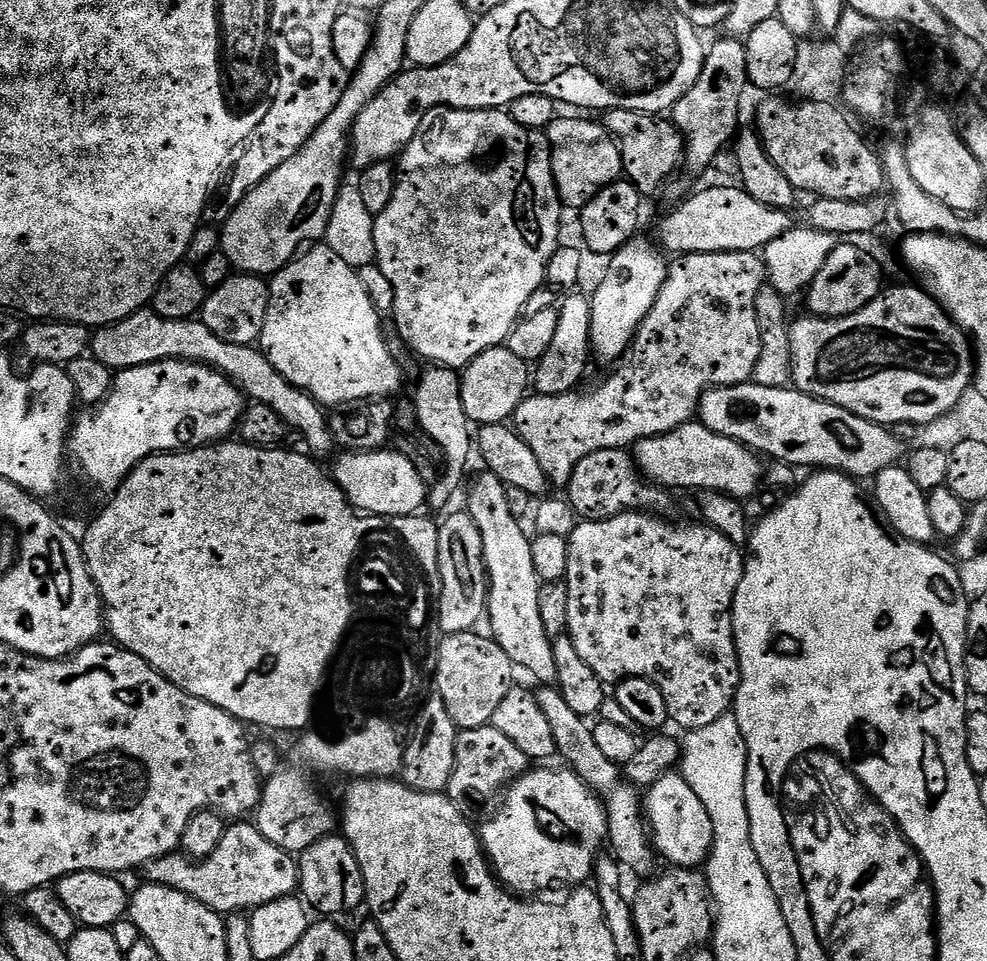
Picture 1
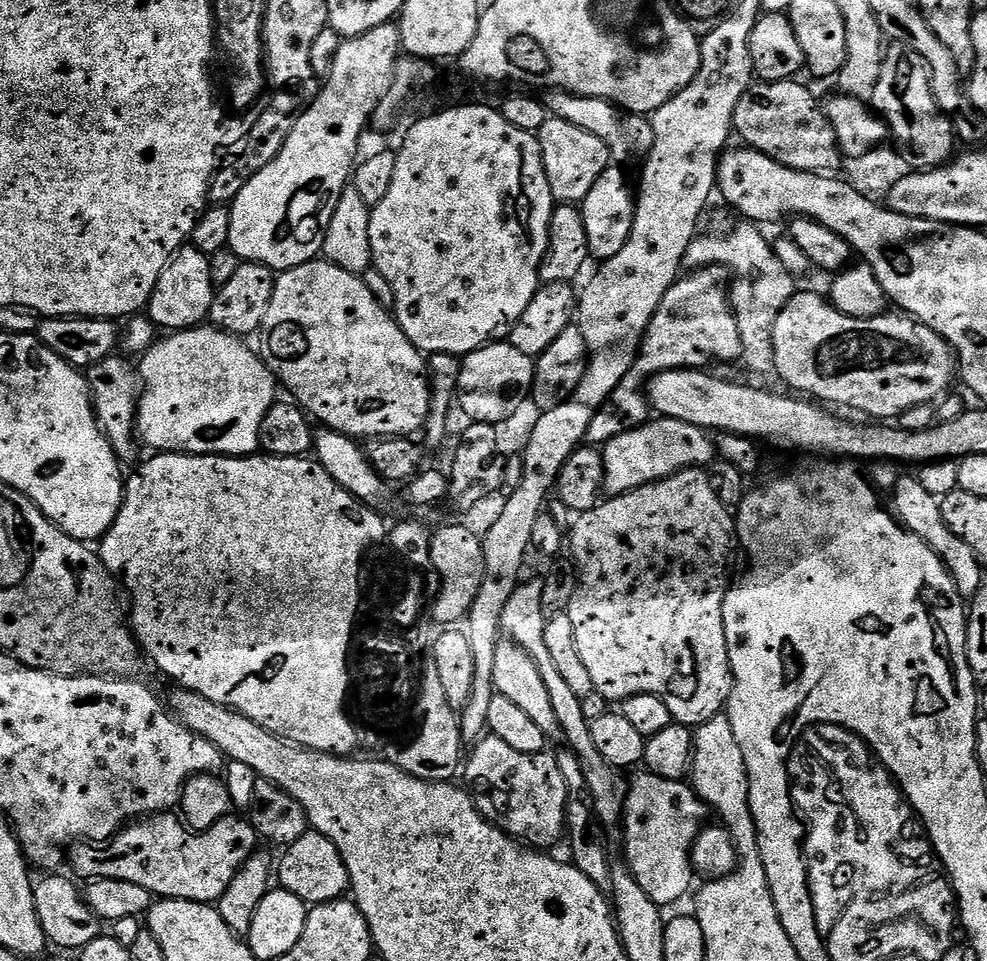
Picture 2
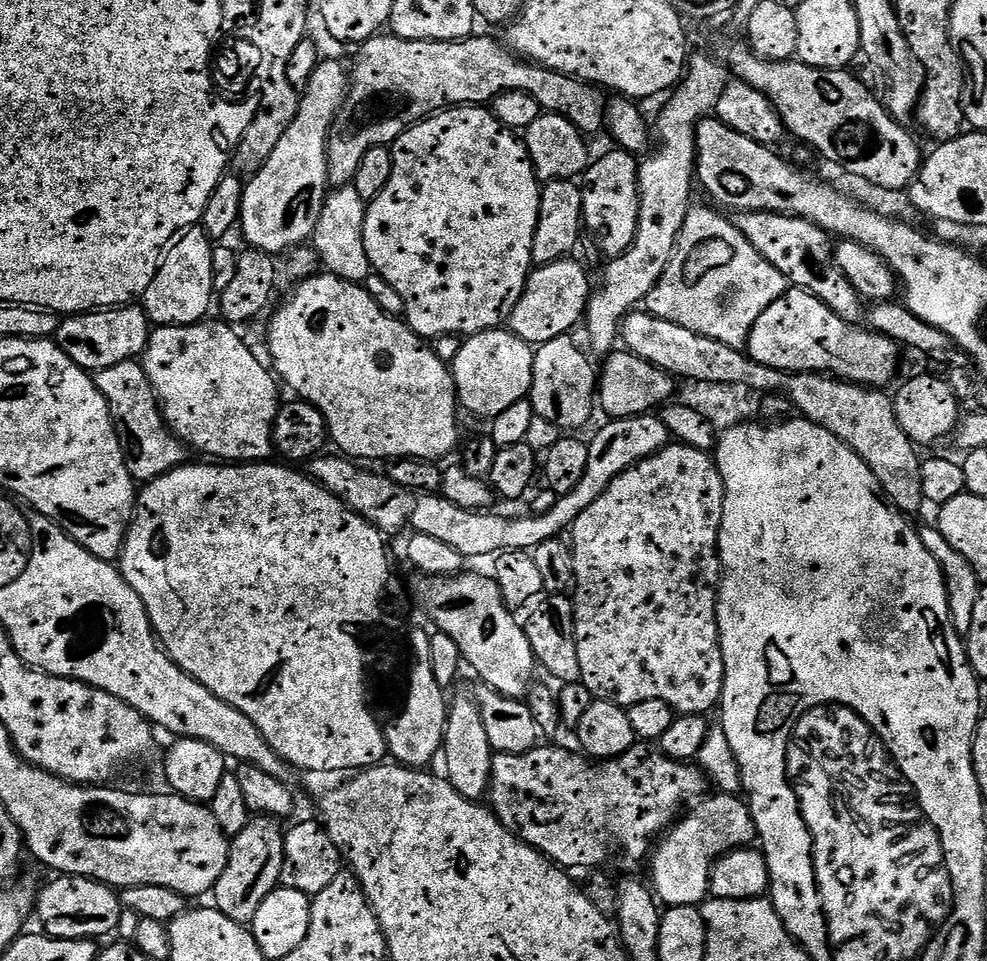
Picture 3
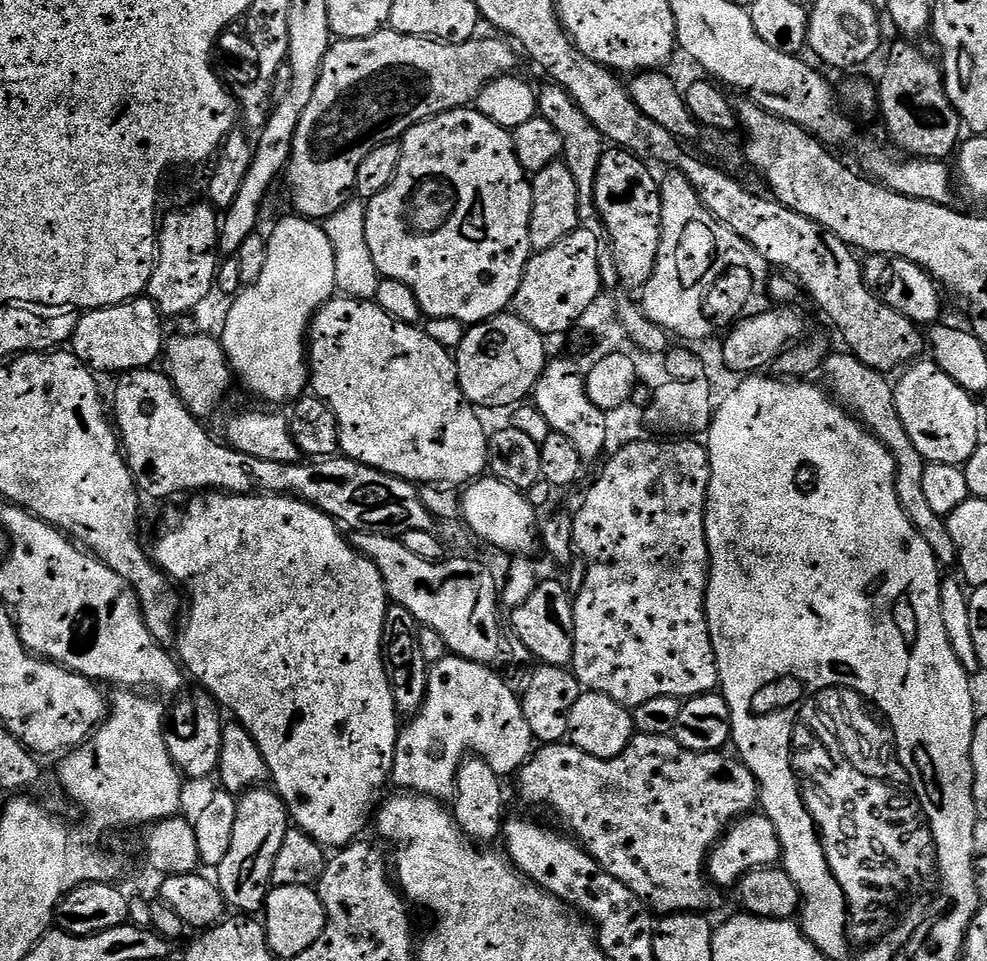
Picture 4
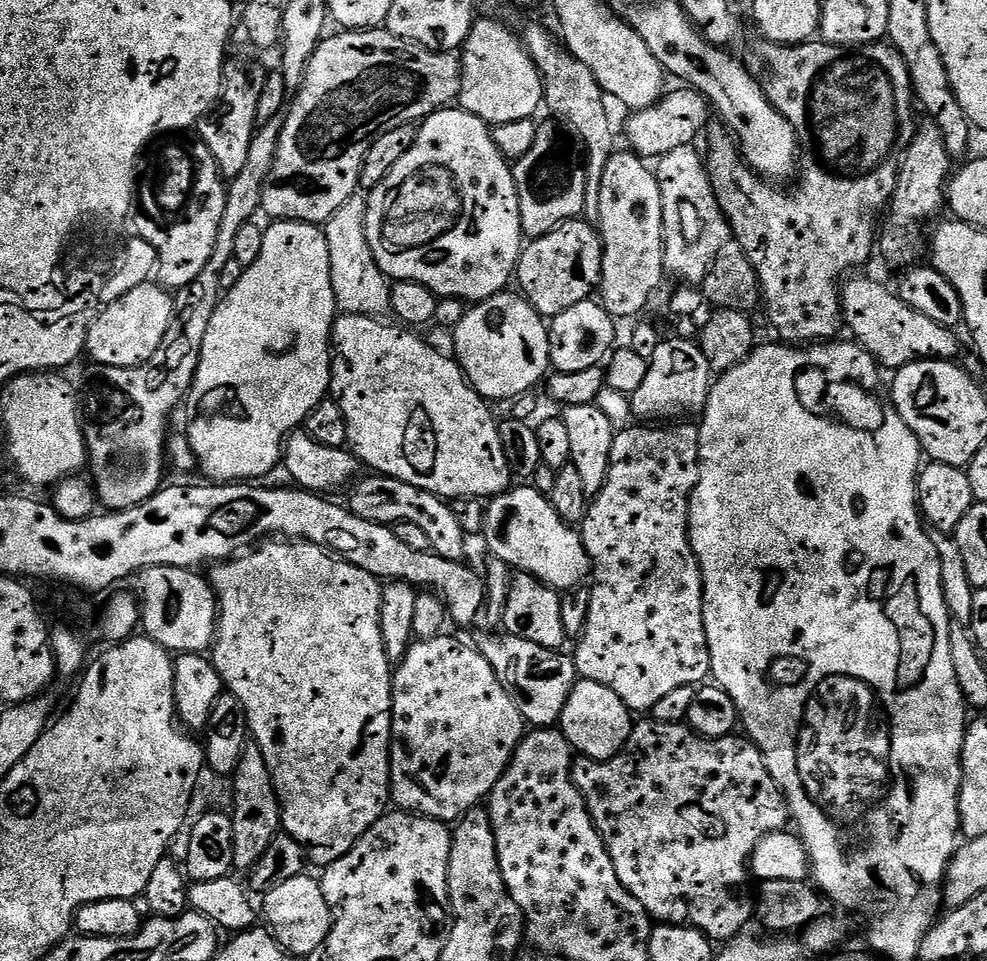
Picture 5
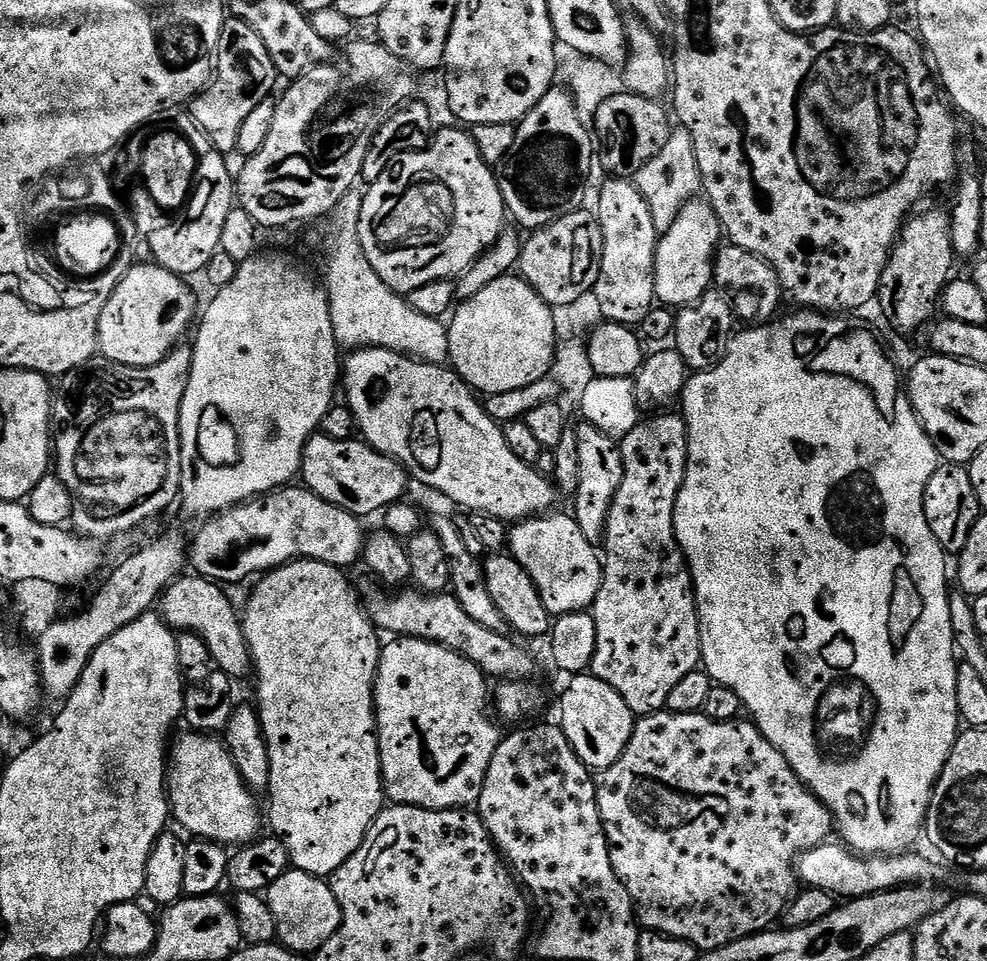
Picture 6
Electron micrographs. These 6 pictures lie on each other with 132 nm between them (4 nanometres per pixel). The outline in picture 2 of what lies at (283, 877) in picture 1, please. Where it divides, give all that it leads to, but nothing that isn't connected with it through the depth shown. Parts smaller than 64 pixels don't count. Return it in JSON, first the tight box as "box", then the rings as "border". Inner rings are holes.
{"box":[70,812,258,904],"border":[[[161,812],[121,827],[110,846],[93,846],[88,842],[71,845],[70,864],[72,860],[73,870],[84,882],[118,878],[142,886],[156,898],[212,904],[226,894],[240,867],[258,848],[258,835],[251,819],[243,820],[240,816],[243,815],[223,816],[210,830],[199,833],[193,832],[179,815]]]}

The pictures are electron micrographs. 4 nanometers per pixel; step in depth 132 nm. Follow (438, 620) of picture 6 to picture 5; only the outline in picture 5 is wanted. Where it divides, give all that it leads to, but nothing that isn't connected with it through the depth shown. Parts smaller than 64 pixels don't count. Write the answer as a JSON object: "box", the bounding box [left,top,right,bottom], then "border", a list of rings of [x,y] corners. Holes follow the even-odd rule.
{"box":[474,632,578,728],"border":[[[497,632],[482,633],[477,640],[474,640],[474,646],[484,655],[486,662],[490,662],[498,682],[502,682],[506,694],[510,694],[514,706],[518,706],[525,722],[536,728],[550,728],[559,725],[562,710],[566,706],[578,679],[575,659],[569,653],[567,656],[567,651],[538,646],[538,642],[526,642],[526,638]]]}

